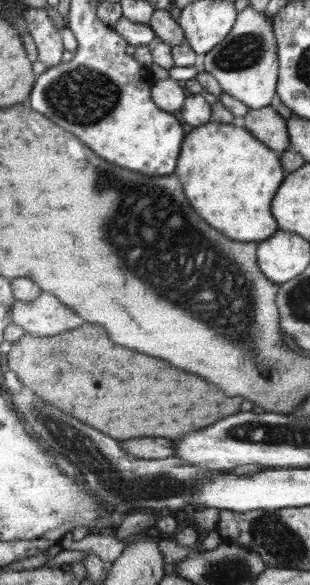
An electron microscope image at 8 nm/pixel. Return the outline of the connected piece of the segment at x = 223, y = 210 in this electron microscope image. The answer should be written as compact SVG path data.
M214 119L187 134L175 172L188 192L188 202L212 228L230 240L260 242L279 230L270 212L272 196L284 180L281 154L256 140L240 122L220 124Z

